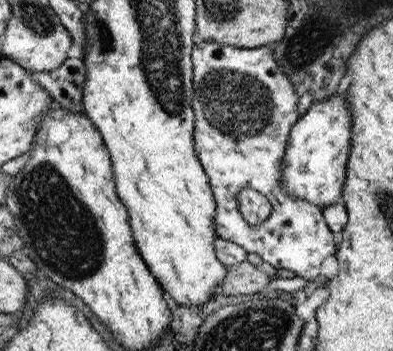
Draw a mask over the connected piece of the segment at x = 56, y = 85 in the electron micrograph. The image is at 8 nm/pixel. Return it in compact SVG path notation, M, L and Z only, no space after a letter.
M67 58L59 68L50 72L27 70L52 97L52 101L75 113L83 113L82 93L85 82L82 58Z

